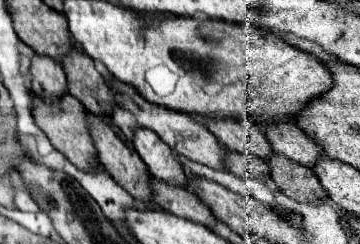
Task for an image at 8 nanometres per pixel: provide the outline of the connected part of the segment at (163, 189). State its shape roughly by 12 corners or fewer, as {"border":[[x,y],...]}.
{"border":[[150,176],[154,204],[210,226],[212,212],[186,188]]}

